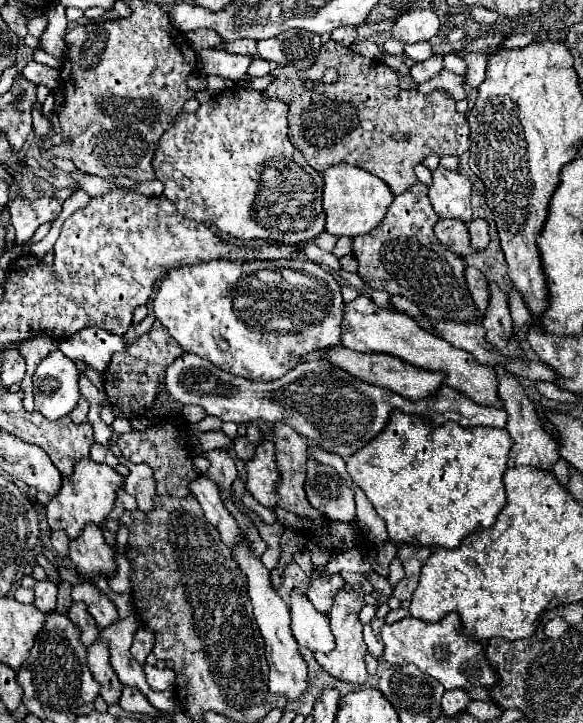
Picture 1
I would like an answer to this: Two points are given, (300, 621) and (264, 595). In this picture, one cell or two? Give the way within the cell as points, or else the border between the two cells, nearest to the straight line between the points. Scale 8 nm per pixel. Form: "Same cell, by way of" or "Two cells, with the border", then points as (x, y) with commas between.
Two cells, with the border (290, 607), (291, 630), (293, 636), (295, 636), (295, 640), (297, 641), (298, 647)

